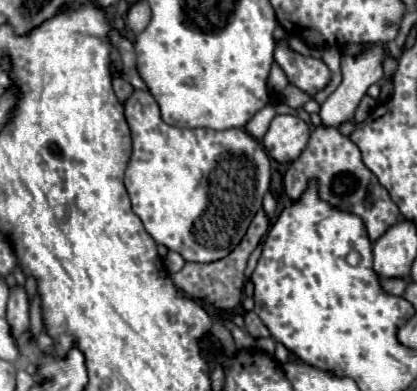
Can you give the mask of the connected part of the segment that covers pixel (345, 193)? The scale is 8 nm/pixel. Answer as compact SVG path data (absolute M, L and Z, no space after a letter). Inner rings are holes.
M317 126L303 154L295 162L291 162L285 174L285 192L289 194L289 198L297 200L311 178L319 180L319 194L323 200L363 218L371 242L375 242L389 226L397 224L401 218L401 212L391 200L389 192L381 188L377 176L363 164L359 148L349 140L349 136L343 136L335 128Z

